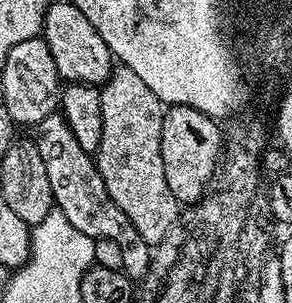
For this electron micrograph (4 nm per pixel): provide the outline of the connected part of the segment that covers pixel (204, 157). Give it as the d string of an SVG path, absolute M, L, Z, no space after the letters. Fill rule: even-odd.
M172 105L164 112L161 159L165 163L165 181L169 183L169 191L173 191L181 203L190 205L202 200L216 180L225 153L225 137L222 137L219 125L216 118L207 117L188 105Z

